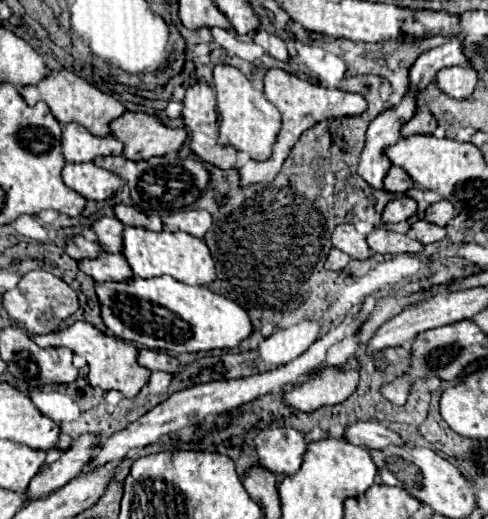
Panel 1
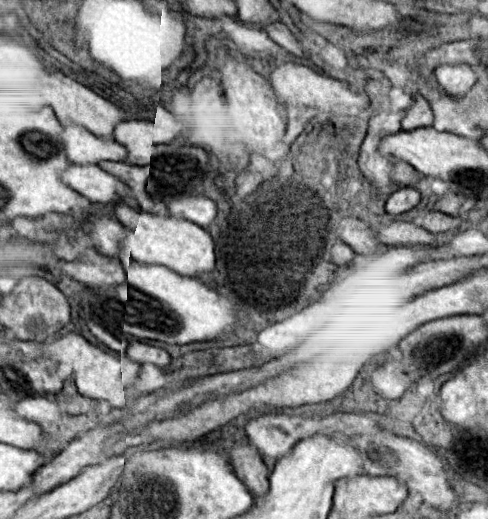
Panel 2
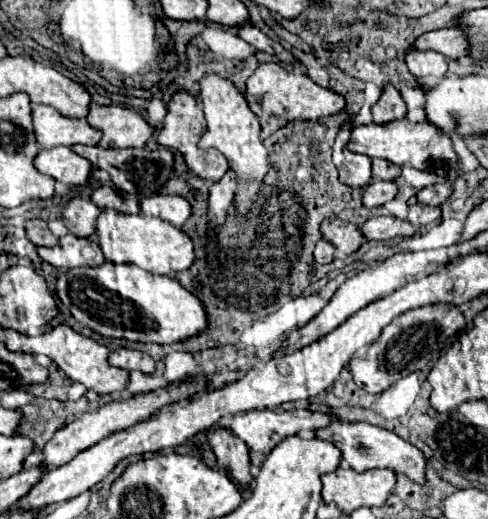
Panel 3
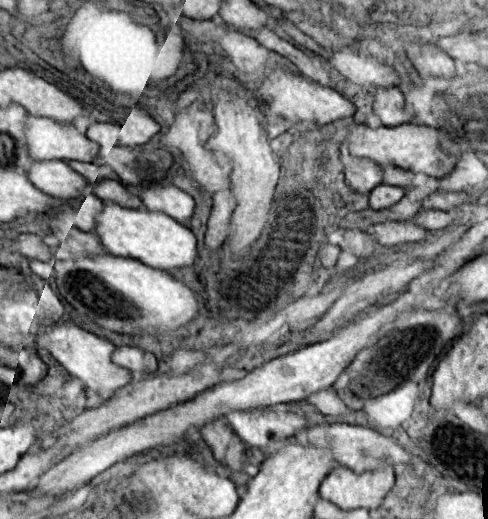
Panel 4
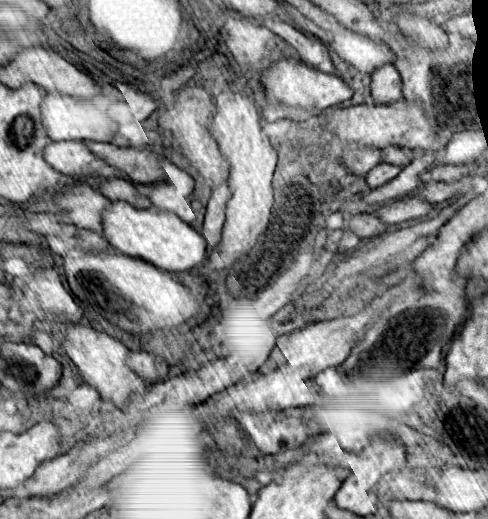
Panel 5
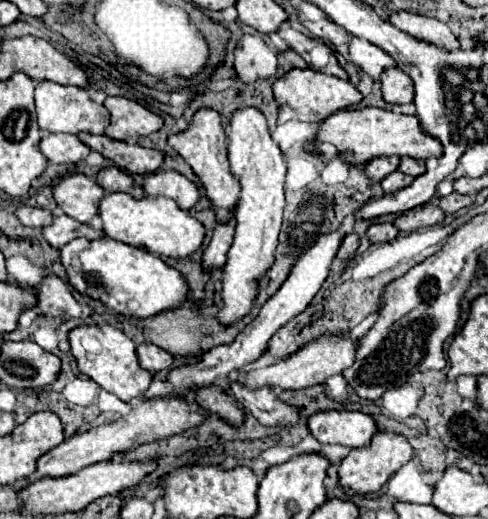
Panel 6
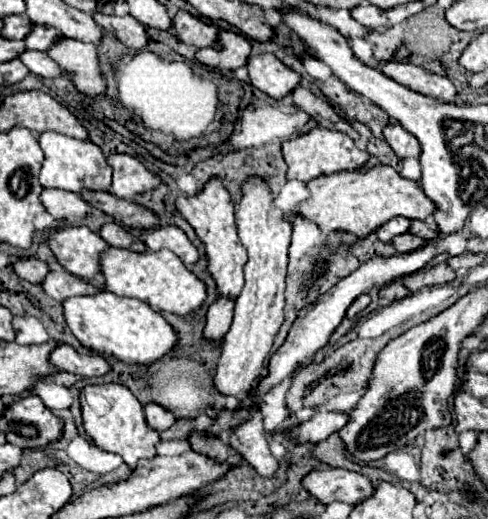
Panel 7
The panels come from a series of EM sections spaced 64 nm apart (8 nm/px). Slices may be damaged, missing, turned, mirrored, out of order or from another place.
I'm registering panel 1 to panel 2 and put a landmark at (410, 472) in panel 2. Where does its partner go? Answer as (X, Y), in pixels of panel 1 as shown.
(422, 481)

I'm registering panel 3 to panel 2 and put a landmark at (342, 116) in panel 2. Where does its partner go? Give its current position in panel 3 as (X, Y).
(315, 111)

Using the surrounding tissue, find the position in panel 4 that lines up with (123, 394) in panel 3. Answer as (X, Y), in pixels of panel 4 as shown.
(123, 390)

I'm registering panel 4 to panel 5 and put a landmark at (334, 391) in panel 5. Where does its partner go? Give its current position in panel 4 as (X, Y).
(327, 409)

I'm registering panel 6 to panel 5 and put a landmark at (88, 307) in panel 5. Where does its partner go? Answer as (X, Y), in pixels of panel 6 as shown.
(89, 301)

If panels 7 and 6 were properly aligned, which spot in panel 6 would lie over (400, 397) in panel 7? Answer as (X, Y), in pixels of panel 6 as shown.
(396, 338)

